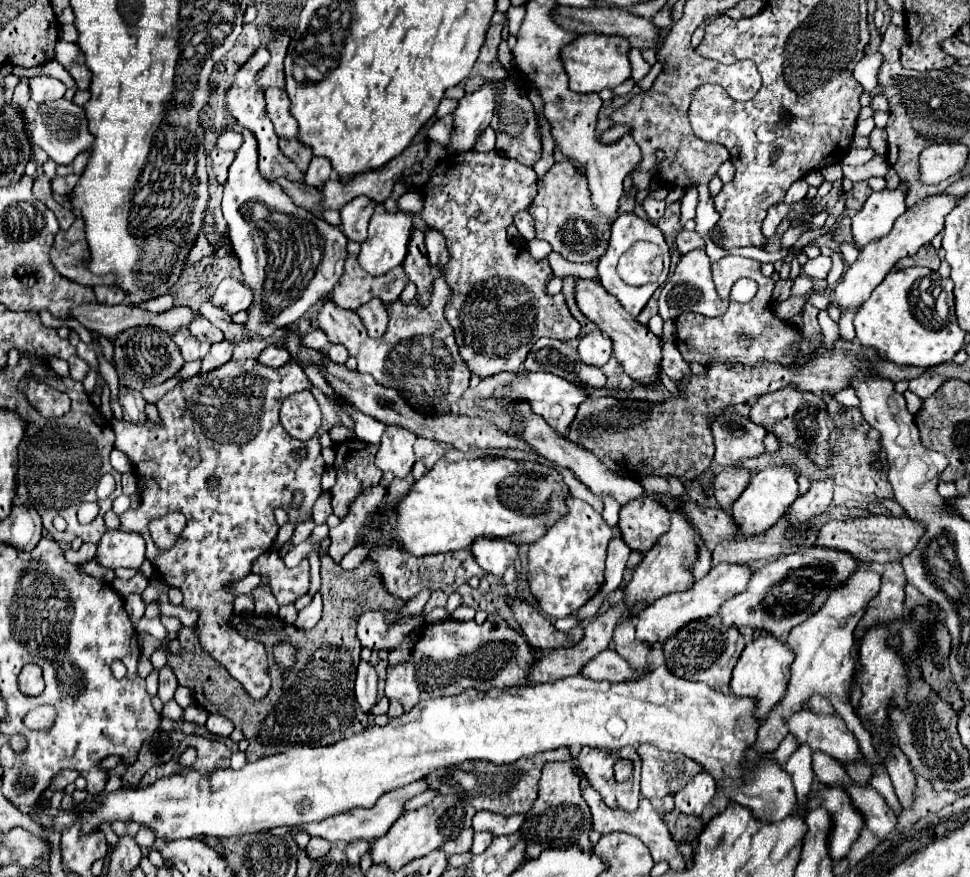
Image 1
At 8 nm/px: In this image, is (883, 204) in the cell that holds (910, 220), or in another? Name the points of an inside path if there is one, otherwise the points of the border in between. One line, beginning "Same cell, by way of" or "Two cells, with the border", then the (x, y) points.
Two cells, with the border (860, 249), (867, 247), (874, 240), (887, 236), (890, 230), (892, 230), (894, 222), (909, 207)

